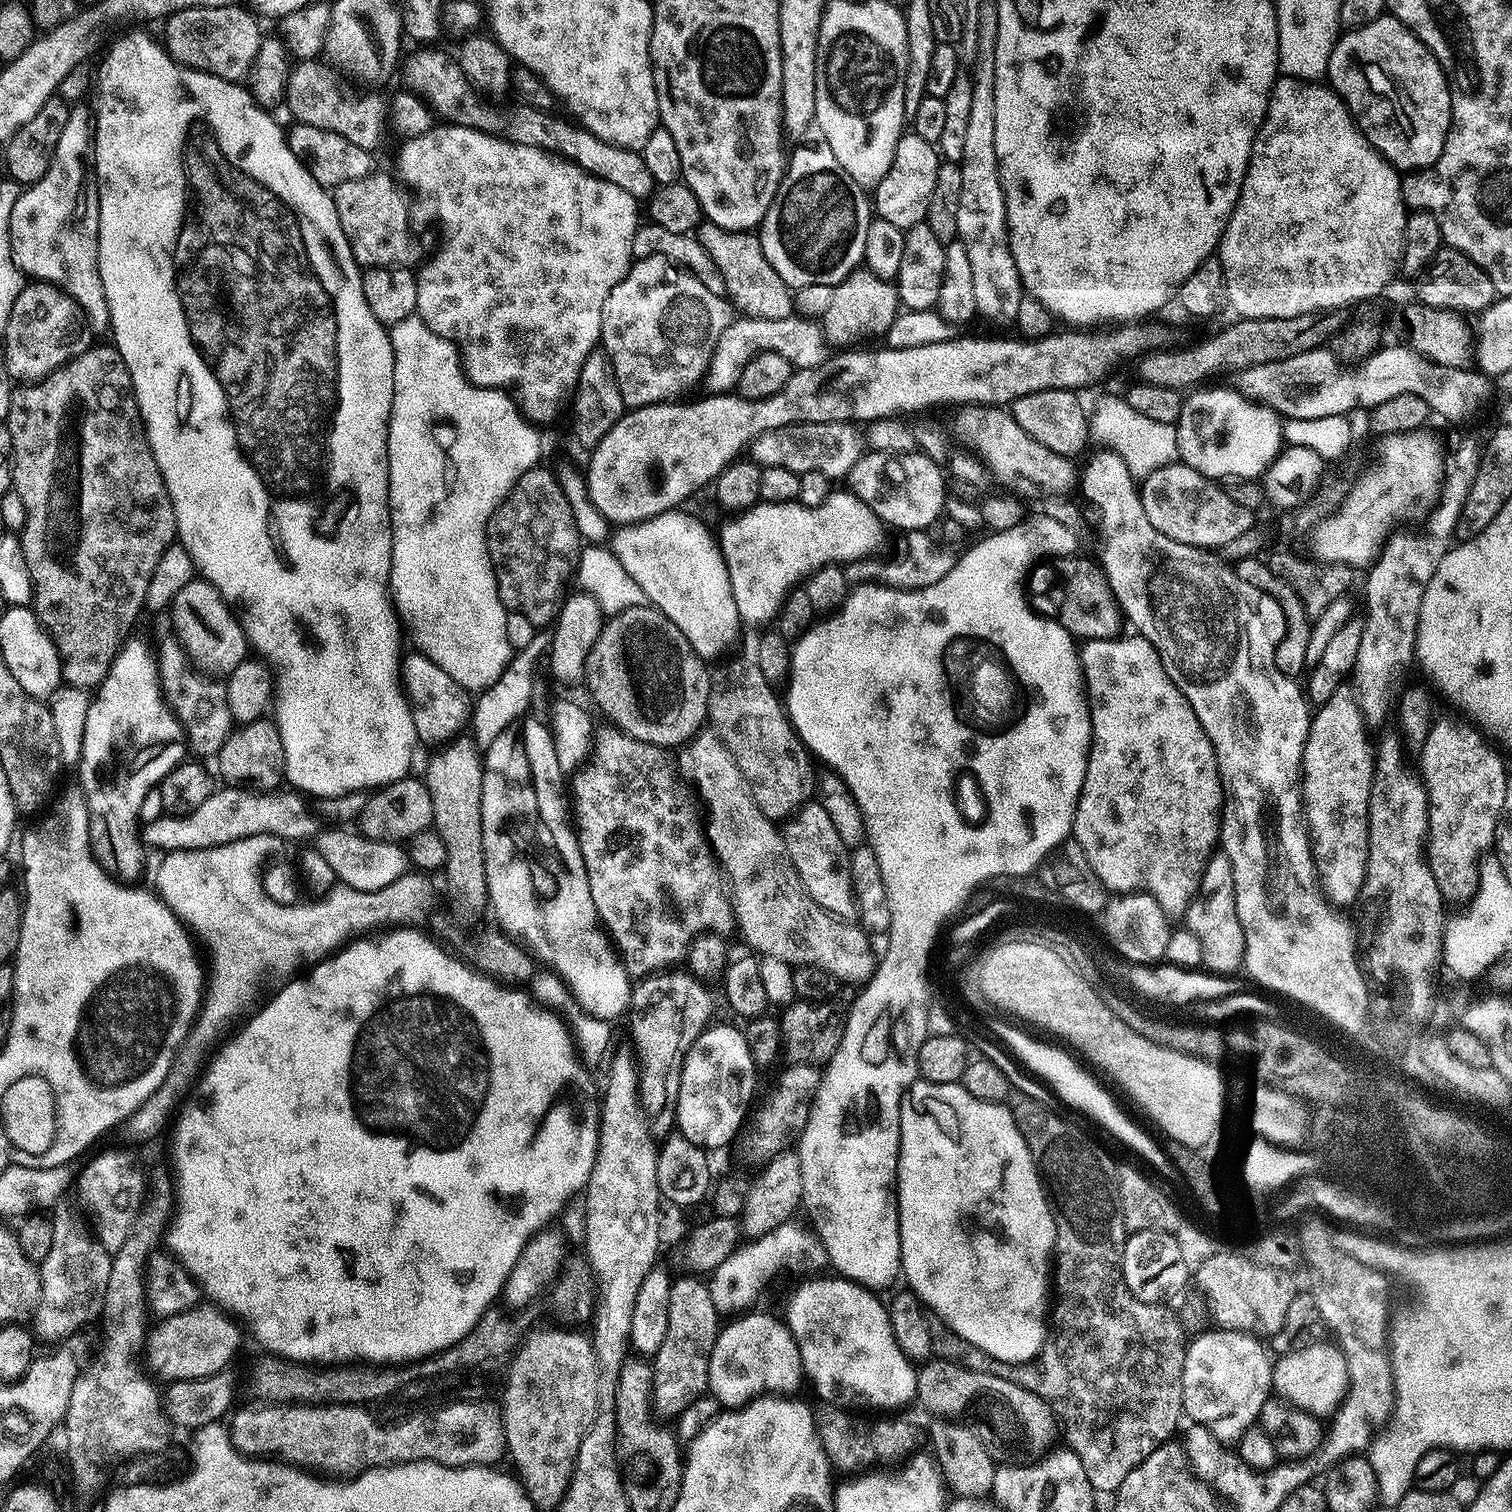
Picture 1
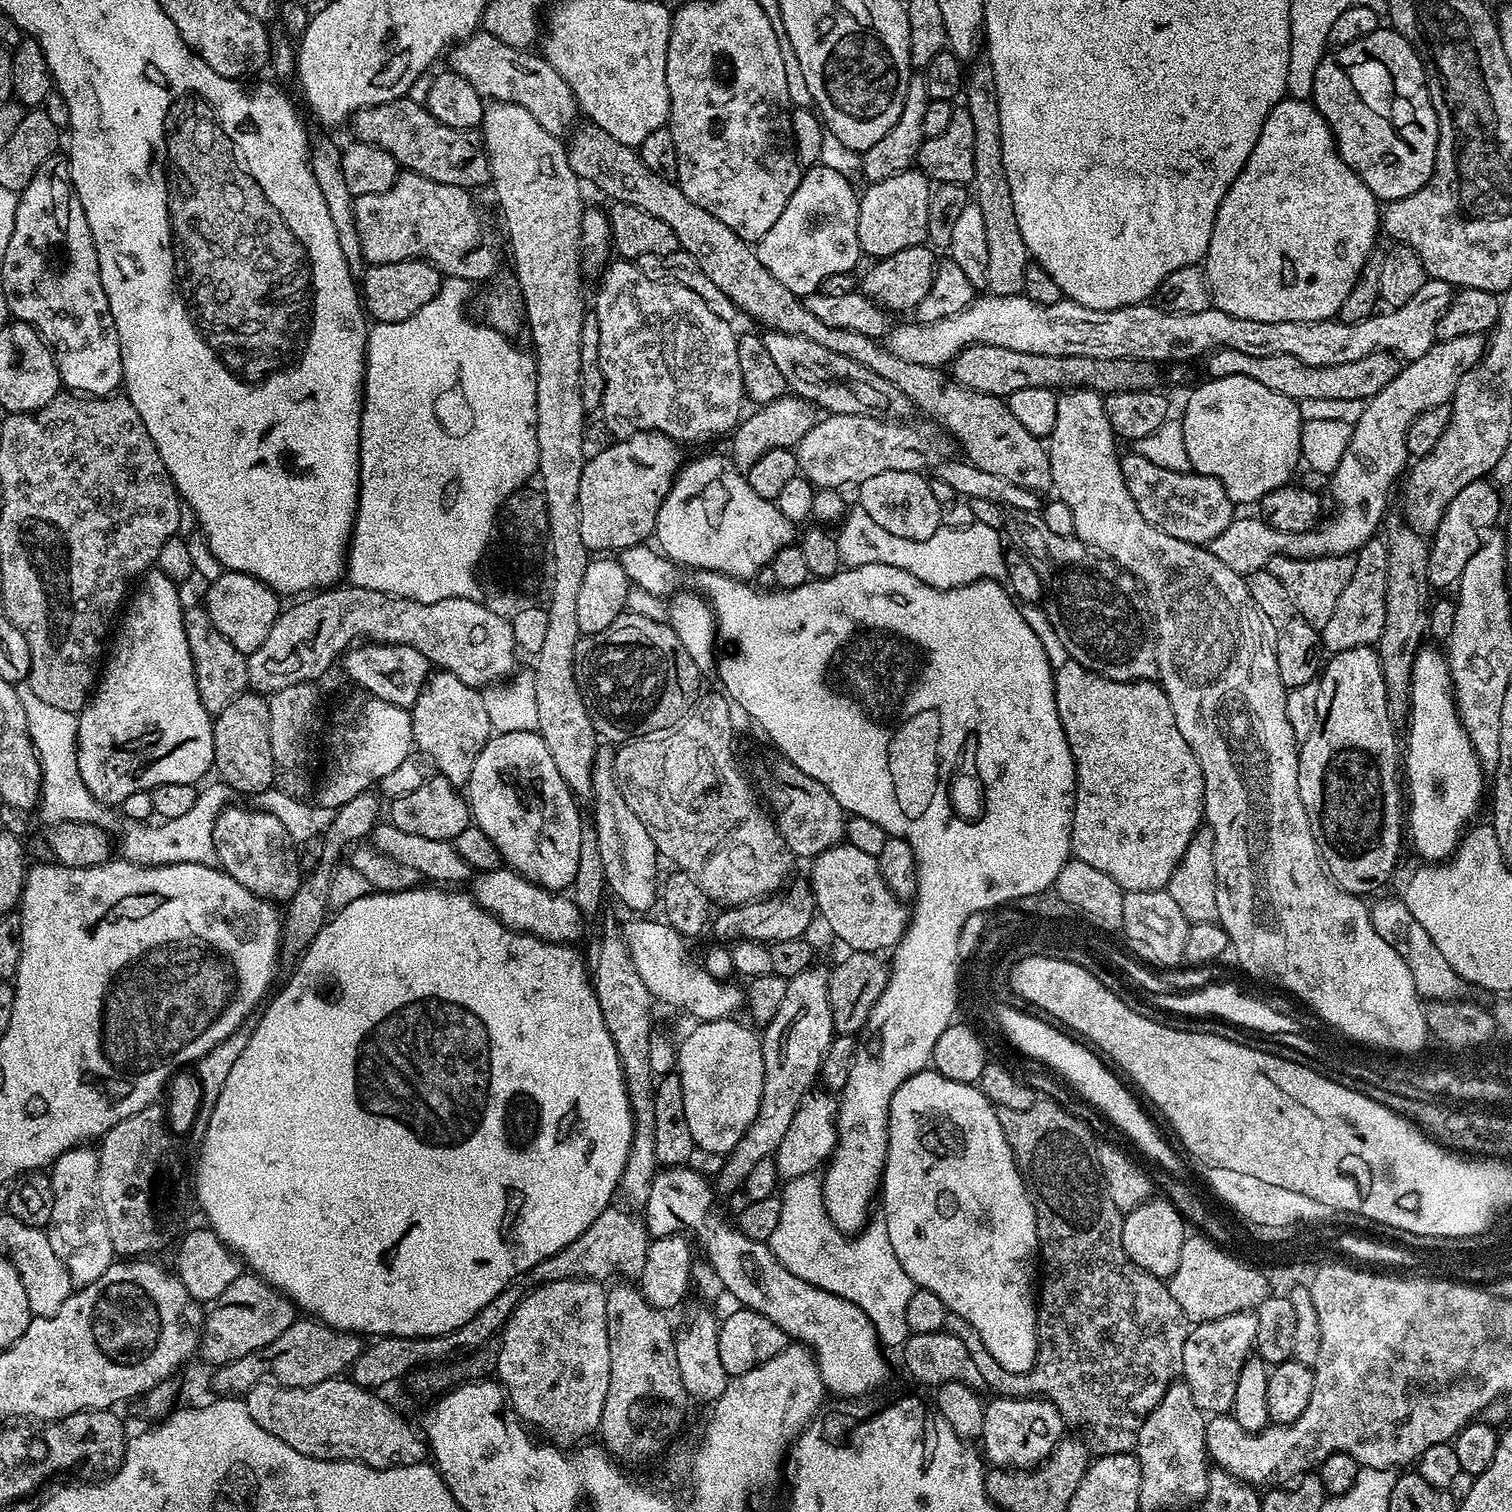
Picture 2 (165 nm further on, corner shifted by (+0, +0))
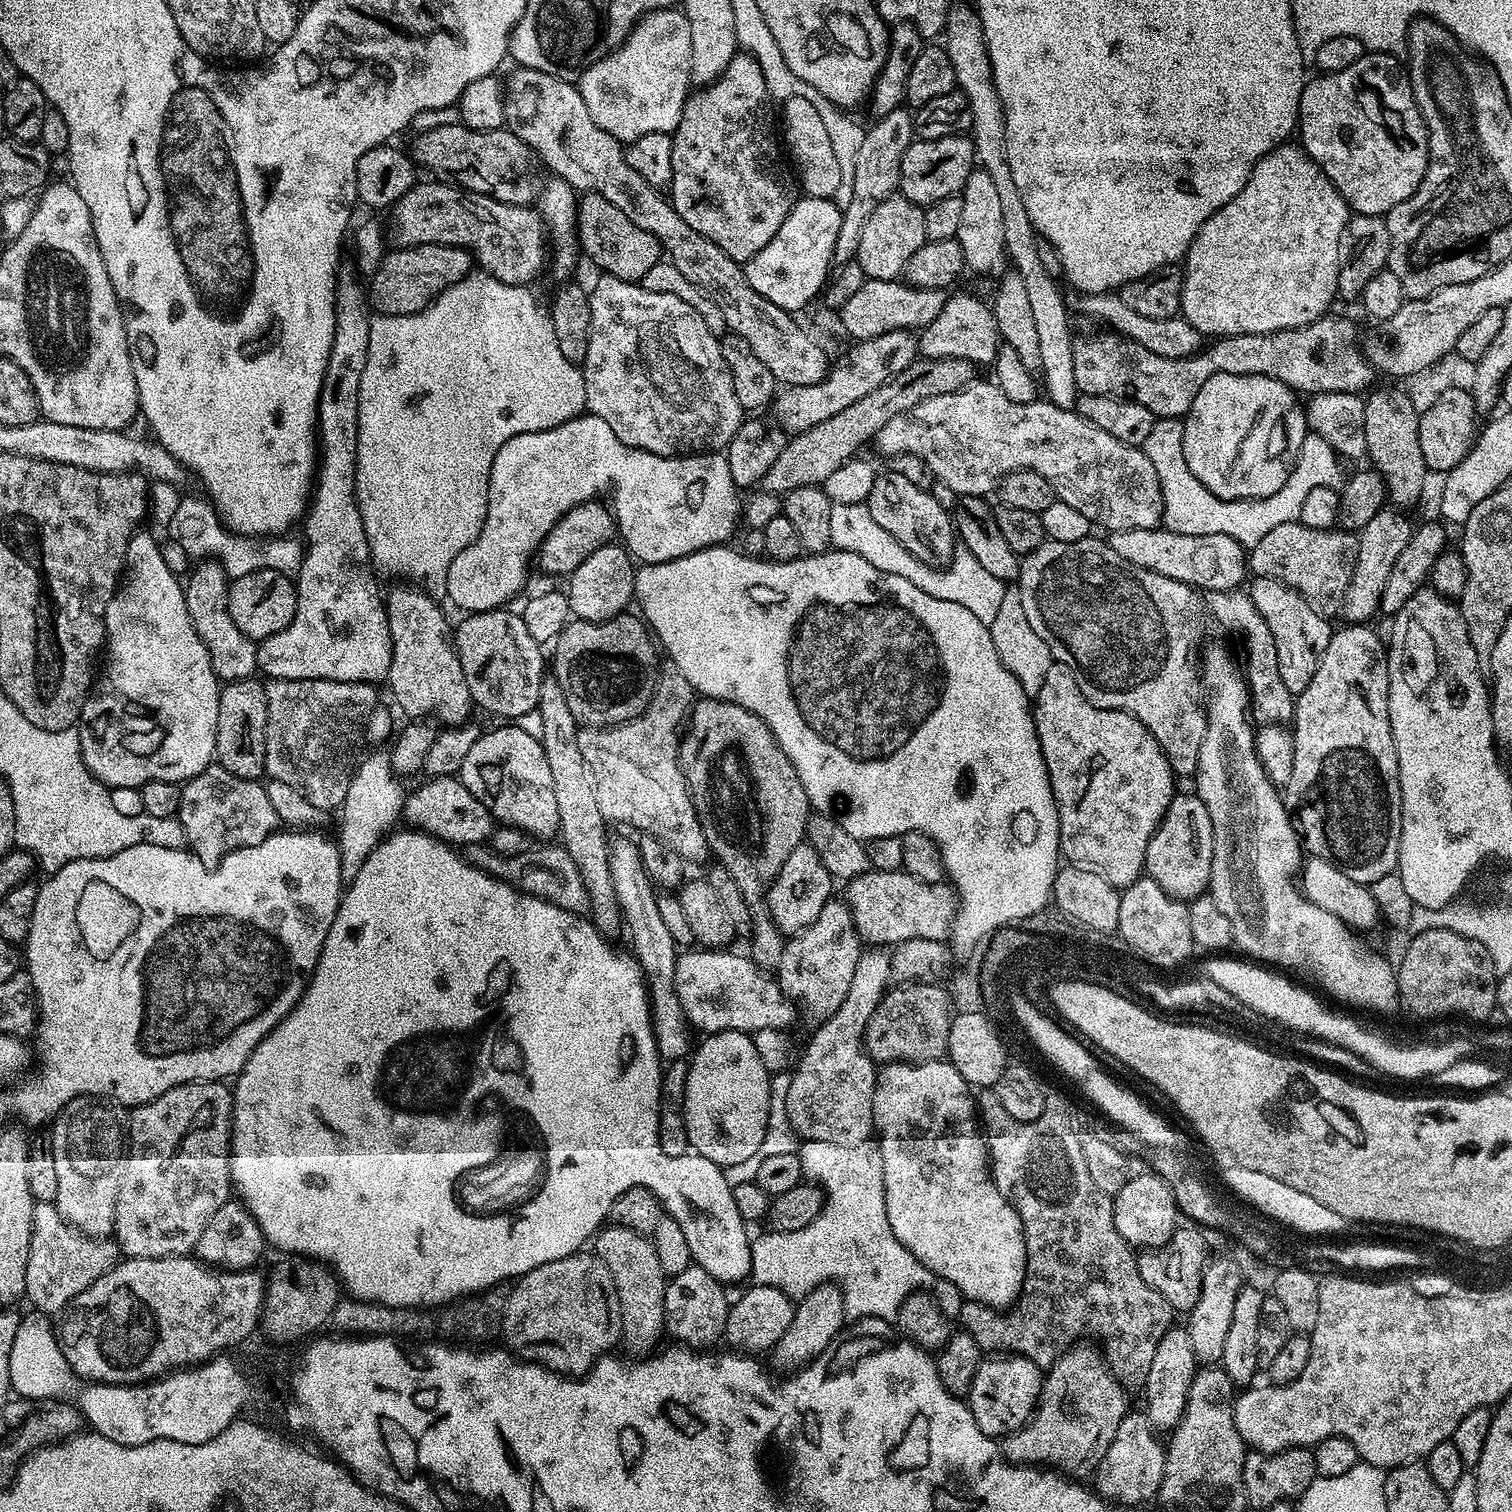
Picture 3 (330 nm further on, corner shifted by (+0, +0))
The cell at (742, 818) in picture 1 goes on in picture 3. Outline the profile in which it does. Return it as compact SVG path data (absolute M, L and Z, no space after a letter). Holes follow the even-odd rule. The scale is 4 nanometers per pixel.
M668 662L656 677L656 692L652 695L643 716L627 720L624 724L613 724L610 728L585 727L578 738L582 758L586 758L590 774L594 774L594 786L602 818L613 825L633 824L638 830L637 833L665 840L671 848L678 850L678 854L686 862L709 859L710 856L706 834L702 830L700 819L696 816L692 795L688 793L688 782L678 763L676 724L685 723L686 717L692 711L693 703L694 689L690 682L686 682L686 674L682 674L675 664Z

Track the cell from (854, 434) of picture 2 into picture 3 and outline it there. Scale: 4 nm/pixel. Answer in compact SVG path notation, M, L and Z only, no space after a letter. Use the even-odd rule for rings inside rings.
M988 382L988 384L980 383L970 383L965 388L960 388L954 394L938 394L938 398L926 398L926 402L918 402L918 406L914 406L894 418L890 418L890 422L886 422L886 426L882 426L882 430L877 434L874 441L875 447L880 447L885 452L885 457L888 458L901 456L902 454L914 454L918 458L922 458L930 466L933 477L939 483L950 486L950 490L954 490L957 497L960 498L965 496L987 497L987 492L995 493L999 489L1000 481L1005 476L1025 468L1026 470L1034 470L1038 474L1042 474L1042 478L1046 478L1050 482L1052 489L1056 491L1057 501L1074 506L1077 517L1084 519L1085 516L1086 519L1093 520L1094 523L1108 528L1107 531L1109 533L1121 532L1122 530L1138 530L1139 528L1161 527L1164 518L1162 486L1158 482L1158 474L1154 471L1154 465L1150 462L1150 458L1146 458L1143 447L1127 444L1126 442L1118 442L1118 438L1114 438L1114 434L1106 434L1106 430L1098 430L1098 426L1094 426L1094 422L1082 418L1075 410L1054 406L1046 398L1038 398L1029 404L1010 402L1010 398L1006 398L1006 394L1002 394L1002 390L995 382Z

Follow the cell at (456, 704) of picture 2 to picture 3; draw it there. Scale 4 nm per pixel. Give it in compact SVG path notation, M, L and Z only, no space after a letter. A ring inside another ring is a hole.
M419 586L404 587L408 588L396 588L386 596L388 625L392 639L392 661L386 681L387 687L392 687L392 696L396 699L397 706L408 715L406 717L432 717L441 725L459 726L471 717L468 715L474 712L474 705L470 686L466 686L466 674L462 674L462 662L458 658L453 637L450 635L450 624L448 628L448 620L444 617L443 610L436 605L435 595L425 592Z

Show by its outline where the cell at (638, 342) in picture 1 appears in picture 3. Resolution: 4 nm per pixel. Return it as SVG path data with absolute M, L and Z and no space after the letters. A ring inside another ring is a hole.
M607 274L597 275L596 285L591 285L590 298L590 346L586 346L586 358L582 365L586 382L586 408L589 413L602 422L610 425L610 430L626 446L641 448L650 454L659 456L691 456L702 452L718 452L727 449L730 438L738 430L740 423L746 419L744 409L738 406L738 398L734 394L734 382L730 382L730 370L726 362L722 362L720 341L706 326L702 314L690 306L690 302L682 302L682 298L674 298L674 294L654 294L654 290L646 290L639 282L614 278Z

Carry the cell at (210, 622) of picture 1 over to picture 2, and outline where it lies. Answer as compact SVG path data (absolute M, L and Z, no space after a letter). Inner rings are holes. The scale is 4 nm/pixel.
M224 570L207 588L208 593L202 600L202 606L210 614L210 622L214 622L218 634L222 634L222 638L230 638L230 643L240 652L247 654L258 650L258 646L266 642L266 634L270 634L274 622L280 617L281 597L267 584L245 572Z

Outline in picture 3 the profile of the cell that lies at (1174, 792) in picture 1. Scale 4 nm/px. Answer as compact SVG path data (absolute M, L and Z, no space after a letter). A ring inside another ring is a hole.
M1053 662L1047 670L1042 688L1034 697L1032 717L1058 806L1061 857L1069 864L1102 874L1110 886L1121 890L1129 888L1141 879L1146 846L1178 792L1177 777L1162 746L1158 746L1154 734L1129 712L1094 706L1084 697L1080 683L1065 664Z

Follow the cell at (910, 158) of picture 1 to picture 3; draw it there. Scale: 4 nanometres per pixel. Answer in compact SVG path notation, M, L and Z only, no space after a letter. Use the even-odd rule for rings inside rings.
M894 194L880 203L878 210L874 210L874 214L870 214L866 226L862 228L862 239L858 242L855 260L862 266L867 279L895 280L903 277L904 267L910 262L910 258L914 258L914 250L918 250L927 240L924 208L914 202L910 202L905 196Z

